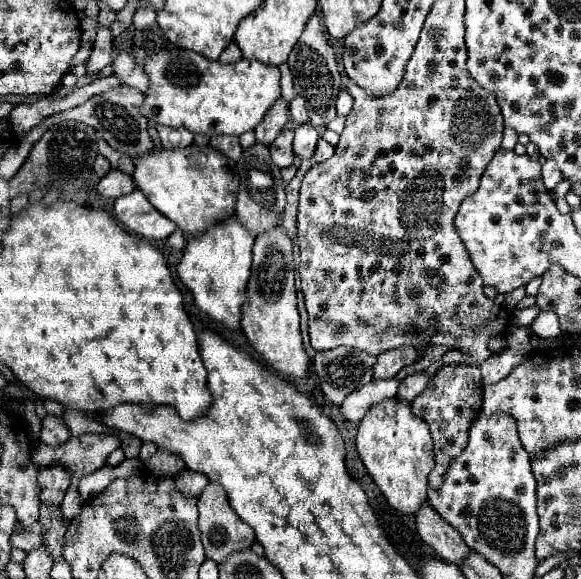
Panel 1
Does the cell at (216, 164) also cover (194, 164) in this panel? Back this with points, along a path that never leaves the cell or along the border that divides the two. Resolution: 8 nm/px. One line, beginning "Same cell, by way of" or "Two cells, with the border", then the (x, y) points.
Same cell, by way of (205, 165)

